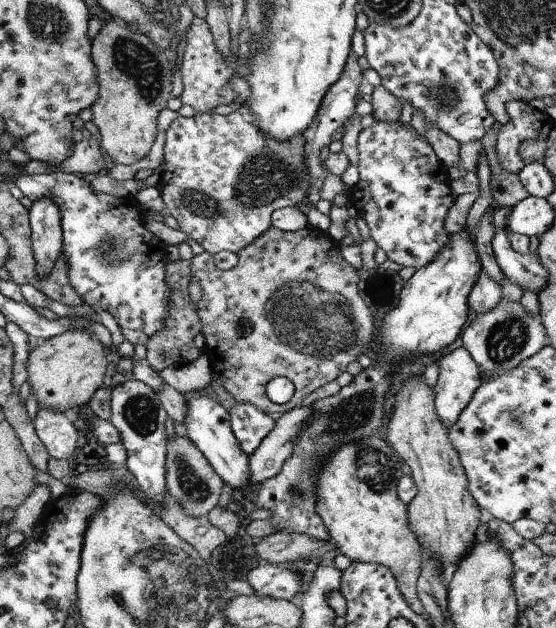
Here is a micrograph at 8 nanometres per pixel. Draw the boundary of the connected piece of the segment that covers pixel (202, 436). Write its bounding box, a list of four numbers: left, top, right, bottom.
[184,392,250,490]

